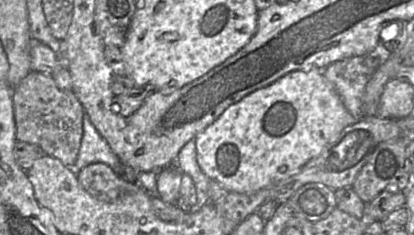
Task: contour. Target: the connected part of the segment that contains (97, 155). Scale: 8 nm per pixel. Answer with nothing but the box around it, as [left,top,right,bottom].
[68,112,124,175]

